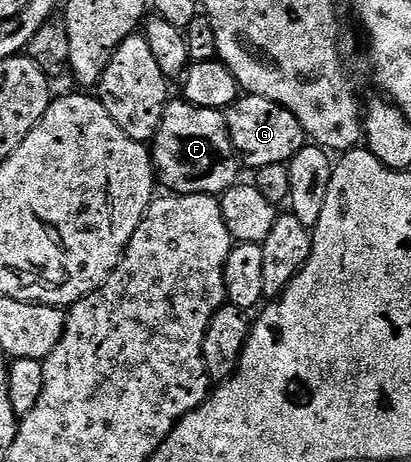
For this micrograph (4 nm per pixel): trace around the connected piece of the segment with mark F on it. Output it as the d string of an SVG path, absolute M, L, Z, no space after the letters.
M182 98L167 104L161 125L149 144L155 178L160 188L176 195L214 195L222 197L240 182L241 160L235 150L223 111L199 107Z

